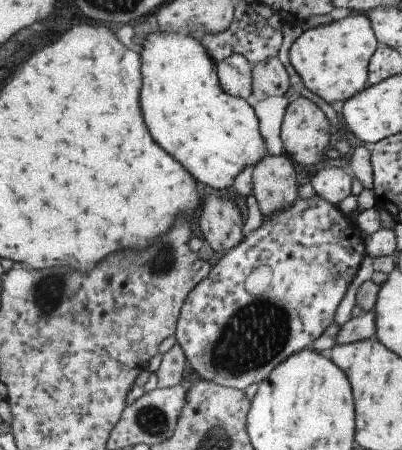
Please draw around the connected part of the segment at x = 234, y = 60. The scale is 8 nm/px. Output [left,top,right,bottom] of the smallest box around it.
[215,54,251,98]

